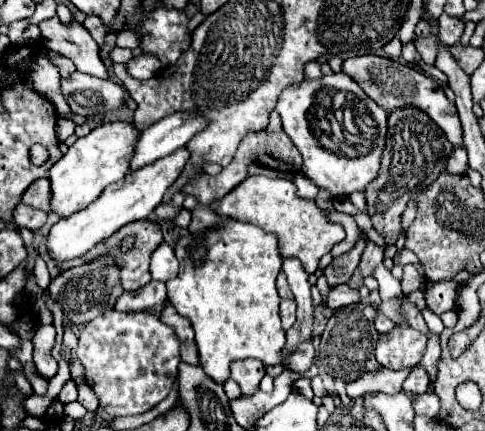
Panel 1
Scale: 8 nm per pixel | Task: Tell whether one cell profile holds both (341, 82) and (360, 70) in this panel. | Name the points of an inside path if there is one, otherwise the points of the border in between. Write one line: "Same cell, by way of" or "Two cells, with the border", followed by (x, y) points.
Two cells, with the border (342, 72), (350, 75), (351, 79), (356, 81), (356, 84), (359, 84), (359, 87), (388, 114)

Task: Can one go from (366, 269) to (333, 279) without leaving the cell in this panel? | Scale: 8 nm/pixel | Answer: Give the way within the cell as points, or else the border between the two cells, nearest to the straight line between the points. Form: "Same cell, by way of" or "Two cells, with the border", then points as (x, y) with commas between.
Two cells, with the border (358, 269), (361, 260), (361, 255), (365, 250), (365, 245), (368, 240)

